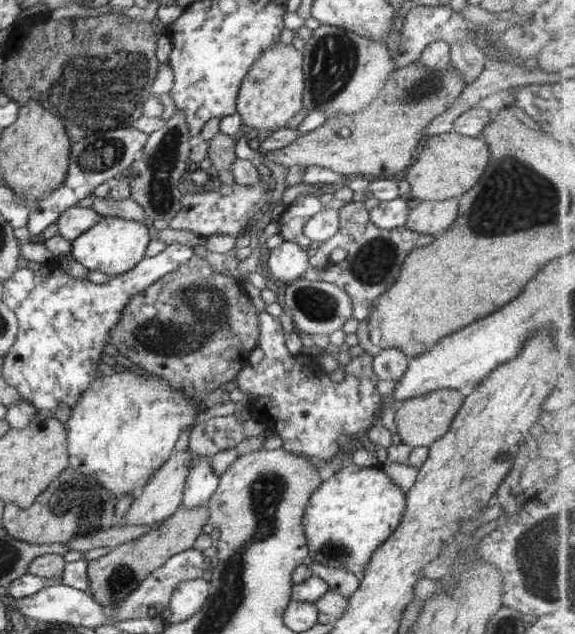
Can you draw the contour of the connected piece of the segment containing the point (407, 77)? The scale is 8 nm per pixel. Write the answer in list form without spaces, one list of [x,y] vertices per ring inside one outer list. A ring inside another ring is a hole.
[[[417,60],[392,71],[384,87],[366,108],[352,114],[329,117],[319,129],[298,136],[283,149],[262,155],[280,163],[285,169],[292,165],[306,168],[317,165],[351,178],[365,175],[391,179],[401,177],[412,163],[412,155],[423,139],[425,127],[454,104],[465,88],[464,84],[463,76],[451,66],[437,73]],[[342,126],[350,129],[349,137],[340,137],[337,133]]]

